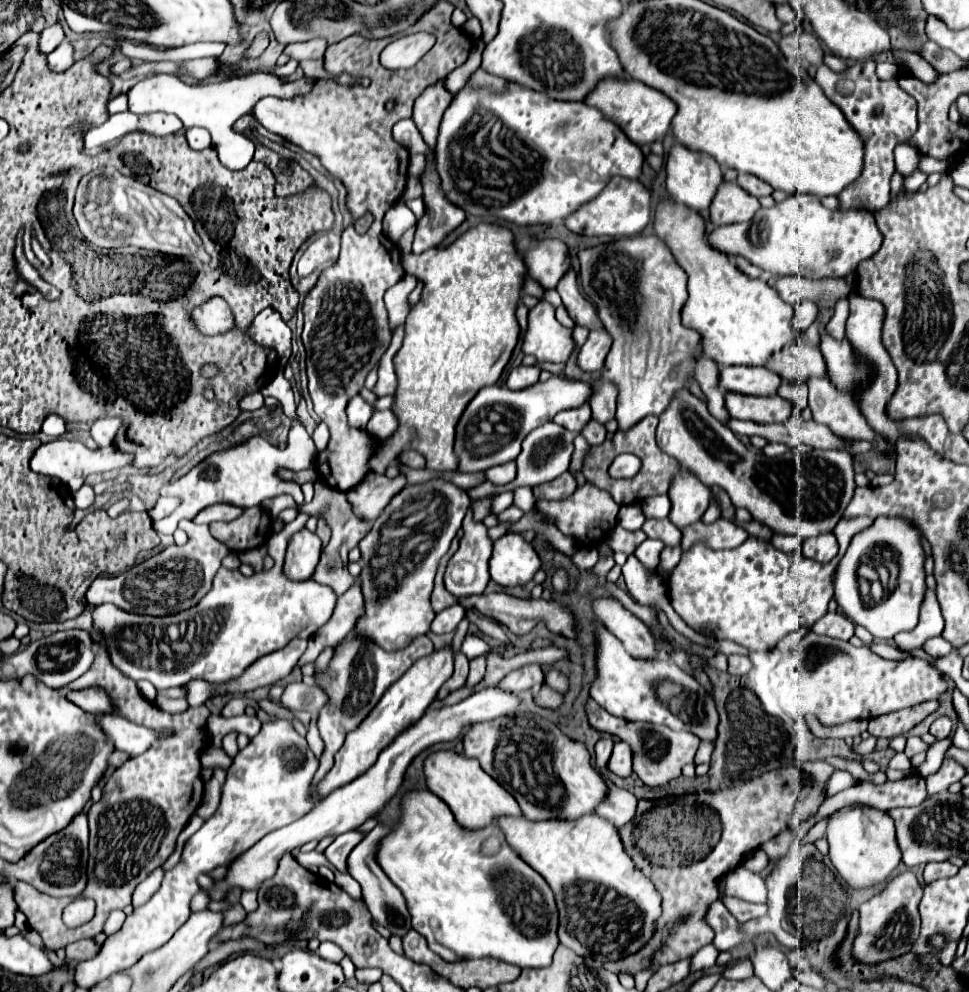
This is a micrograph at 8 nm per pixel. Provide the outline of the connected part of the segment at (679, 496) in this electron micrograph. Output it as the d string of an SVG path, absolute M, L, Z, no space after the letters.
M680 465L678 473L672 477L670 491L668 491L672 509L670 509L670 521L678 525L680 529L700 521L702 513L708 509L712 493L710 489L686 467Z

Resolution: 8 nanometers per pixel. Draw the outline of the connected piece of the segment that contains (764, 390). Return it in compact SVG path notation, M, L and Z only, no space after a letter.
M724 367L720 371L718 387L726 393L740 393L740 395L754 395L766 397L774 395L778 385L782 383L776 373L768 371L766 367Z

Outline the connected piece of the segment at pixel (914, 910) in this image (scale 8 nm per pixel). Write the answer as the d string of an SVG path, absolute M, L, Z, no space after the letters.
M912 873L894 877L884 891L874 895L870 901L860 905L858 935L852 943L852 957L866 965L878 965L912 951L914 941L920 937L920 911L922 887Z

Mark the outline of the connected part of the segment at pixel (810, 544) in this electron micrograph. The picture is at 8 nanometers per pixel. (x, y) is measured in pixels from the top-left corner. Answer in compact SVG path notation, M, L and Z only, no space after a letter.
M832 531L810 537L806 541L802 541L802 553L814 561L830 561L832 557L836 557L838 553L838 541L834 537Z

